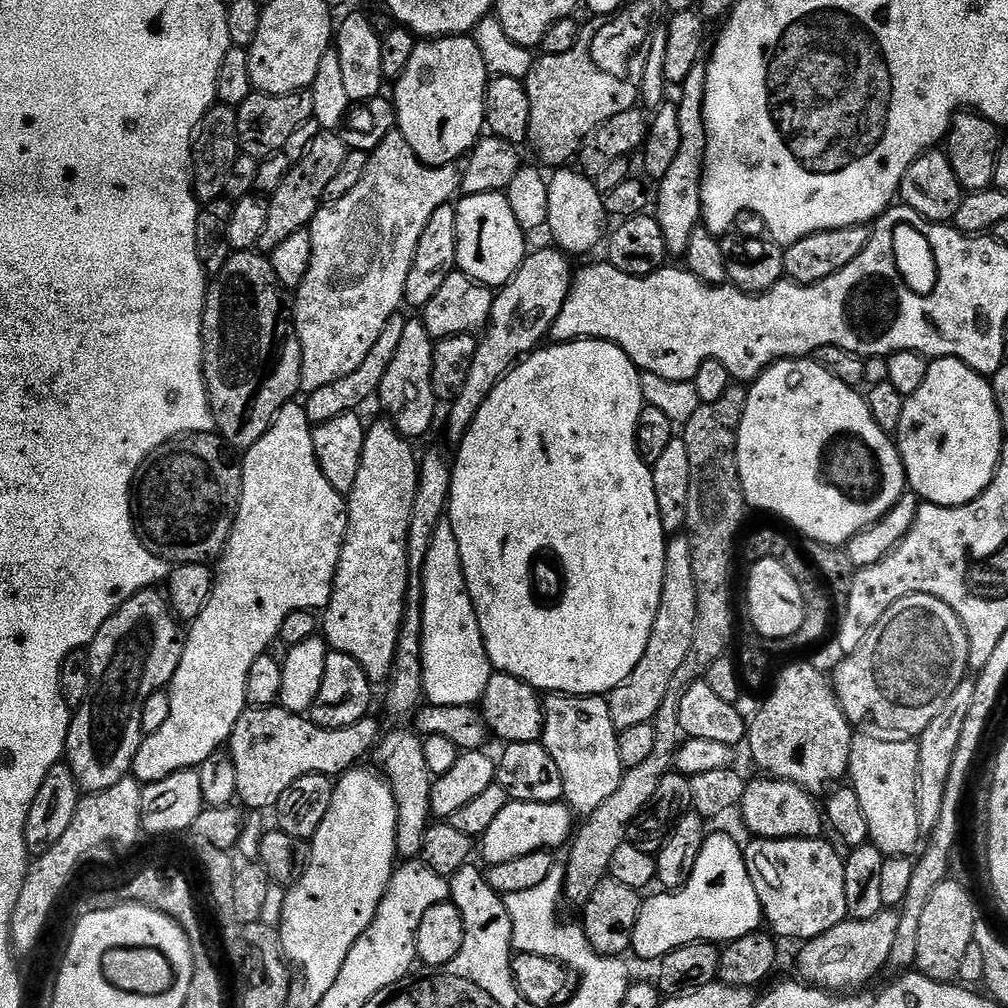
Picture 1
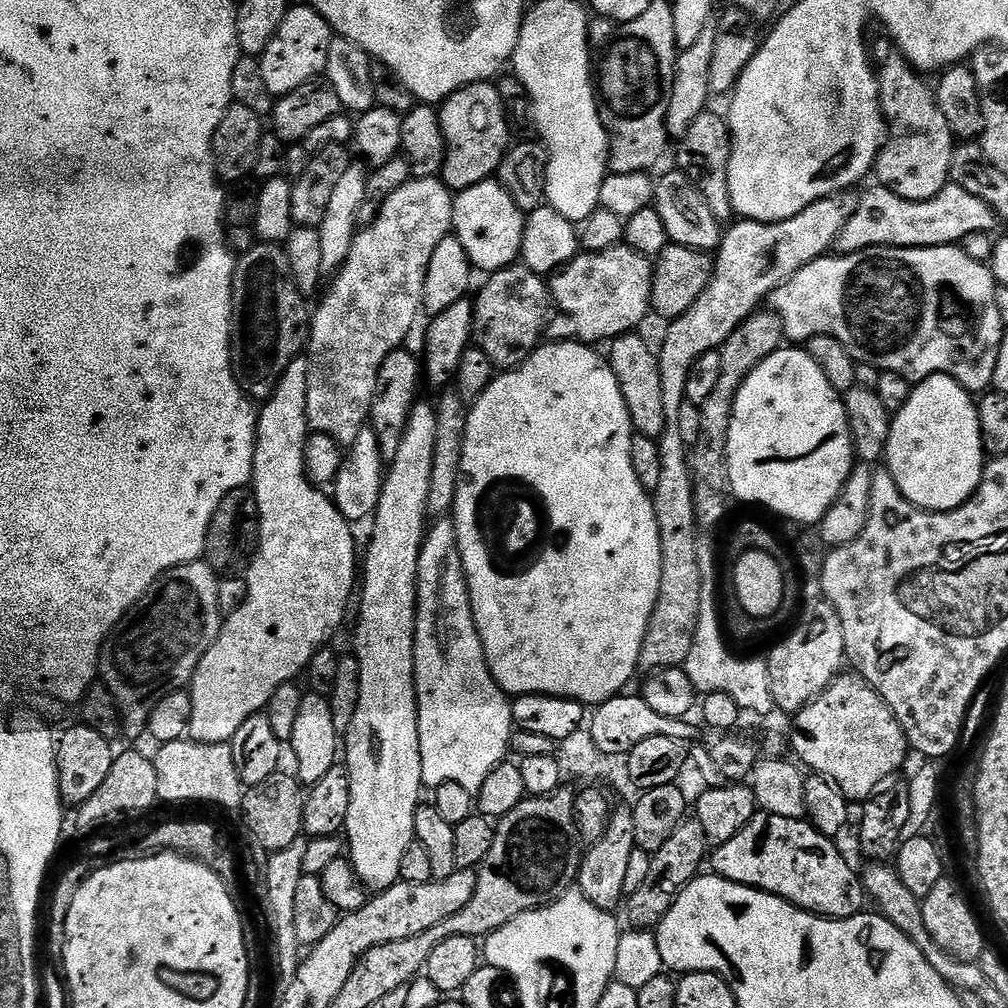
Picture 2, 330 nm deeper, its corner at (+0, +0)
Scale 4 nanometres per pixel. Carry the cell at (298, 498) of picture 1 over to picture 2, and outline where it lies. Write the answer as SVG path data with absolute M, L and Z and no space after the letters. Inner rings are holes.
M301 354L295 360L290 362L286 374L278 382L274 394L270 399L263 401L262 407L258 412L258 423L256 426L256 453L254 454L254 466L252 467L251 487L254 489L258 514L260 515L260 543L256 549L256 557L252 560L246 573L248 589L246 598L234 614L230 614L221 623L218 638L206 650L202 662L198 662L198 670L192 676L190 691L192 693L192 713L190 714L190 726L188 727L188 736L197 740L199 744L226 744L232 741L234 734L246 722L246 718L263 713L268 707L270 698L278 686L293 683L297 679L296 675L303 673L308 667L310 658L322 647L329 643L328 640L340 628L340 623L344 620L344 615L348 612L348 599L353 599L354 589L358 584L358 552L356 556L356 540L352 537L353 525L343 514L336 509L335 499L328 496L327 491L321 490L317 485L308 480L308 475L304 469L304 451L308 445L310 429L308 427L308 415L306 414L306 398L308 397L308 357Z

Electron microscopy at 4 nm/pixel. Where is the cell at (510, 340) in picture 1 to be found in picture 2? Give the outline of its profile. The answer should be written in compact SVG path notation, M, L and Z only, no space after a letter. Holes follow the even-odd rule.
M617 246L601 252L581 251L571 262L564 265L551 277L550 296L560 307L560 313L549 319L546 336L549 341L575 340L589 346L599 345L599 340L611 342L617 336L627 336L635 333L636 328L647 316L650 316L652 306L652 270L651 259L638 254L627 246Z

